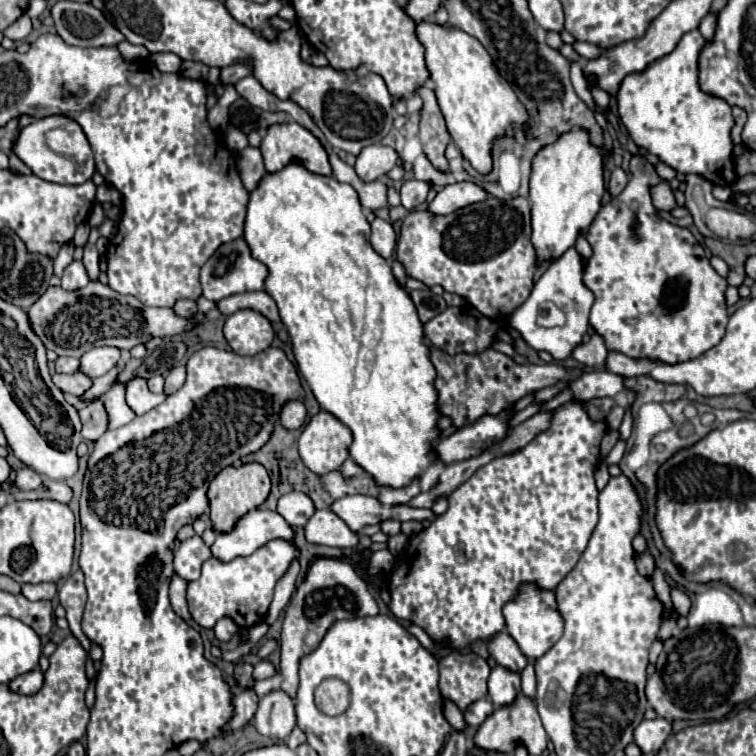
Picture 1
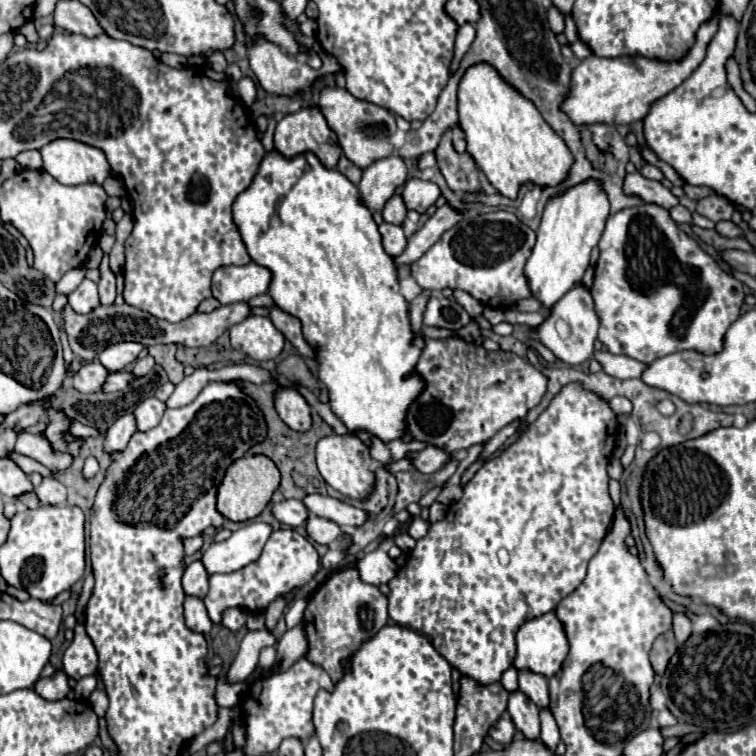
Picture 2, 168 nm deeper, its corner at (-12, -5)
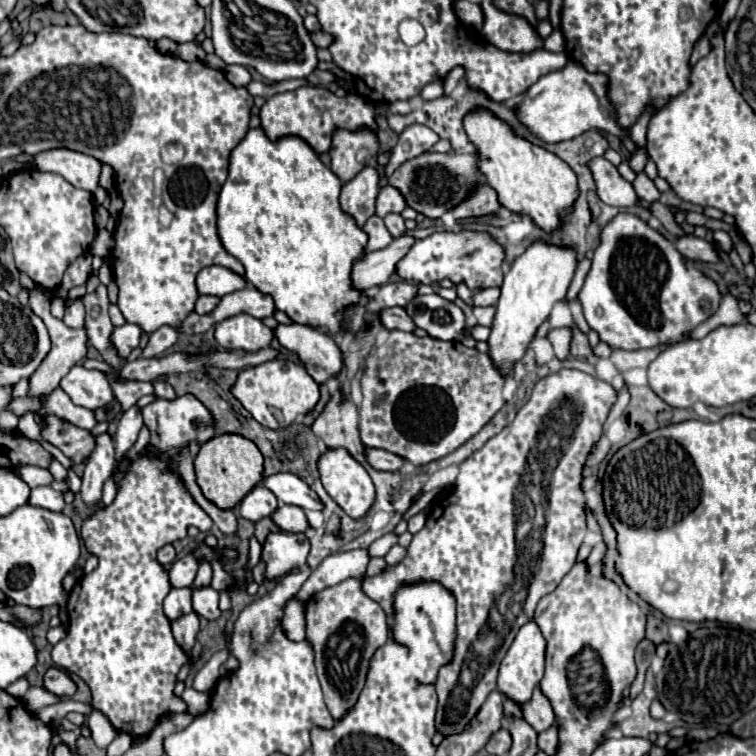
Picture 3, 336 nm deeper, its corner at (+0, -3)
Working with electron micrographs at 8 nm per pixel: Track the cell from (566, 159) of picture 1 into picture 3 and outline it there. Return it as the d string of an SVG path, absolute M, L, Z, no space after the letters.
M534 242L520 254L512 268L506 272L504 282L500 286L500 298L496 304L494 322L490 326L488 356L492 366L502 374L502 378L510 378L518 360L524 358L530 342L534 340L538 328L548 318L552 306L566 298L568 286L572 282L576 270L576 254L572 248L548 246L544 242Z

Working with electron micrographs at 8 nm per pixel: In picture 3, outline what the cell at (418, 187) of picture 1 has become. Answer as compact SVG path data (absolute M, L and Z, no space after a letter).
M382 186L376 198L376 216L384 218L390 212L402 212L406 208L404 198L400 196L400 192L396 192L396 188L392 186Z

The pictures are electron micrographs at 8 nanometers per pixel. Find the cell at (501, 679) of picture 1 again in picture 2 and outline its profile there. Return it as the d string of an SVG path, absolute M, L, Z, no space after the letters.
M520 690L510 692L508 698L508 714L514 726L530 740L540 736L540 720L538 720L538 706Z

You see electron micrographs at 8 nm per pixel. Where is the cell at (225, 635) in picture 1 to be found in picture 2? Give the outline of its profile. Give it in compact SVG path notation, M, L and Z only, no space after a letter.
M236 608L226 610L226 612L224 612L224 620L222 620L222 624L224 624L228 630L238 632L240 628L246 626L246 614L244 614L242 610L236 610Z

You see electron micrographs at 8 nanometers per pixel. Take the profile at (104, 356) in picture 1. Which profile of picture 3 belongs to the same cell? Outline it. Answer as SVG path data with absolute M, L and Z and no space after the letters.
M124 324L120 328L114 328L112 332L112 344L116 344L116 350L120 356L128 358L128 354L140 344L142 328L138 324Z

